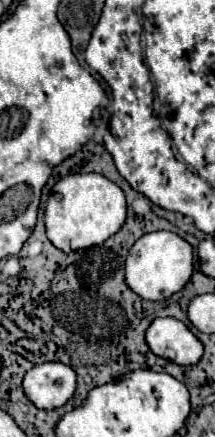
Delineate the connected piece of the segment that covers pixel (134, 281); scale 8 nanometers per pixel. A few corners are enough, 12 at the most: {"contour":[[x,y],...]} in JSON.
{"contour":[[175,232],[143,234],[125,282],[165,300],[191,278],[191,244]]}

